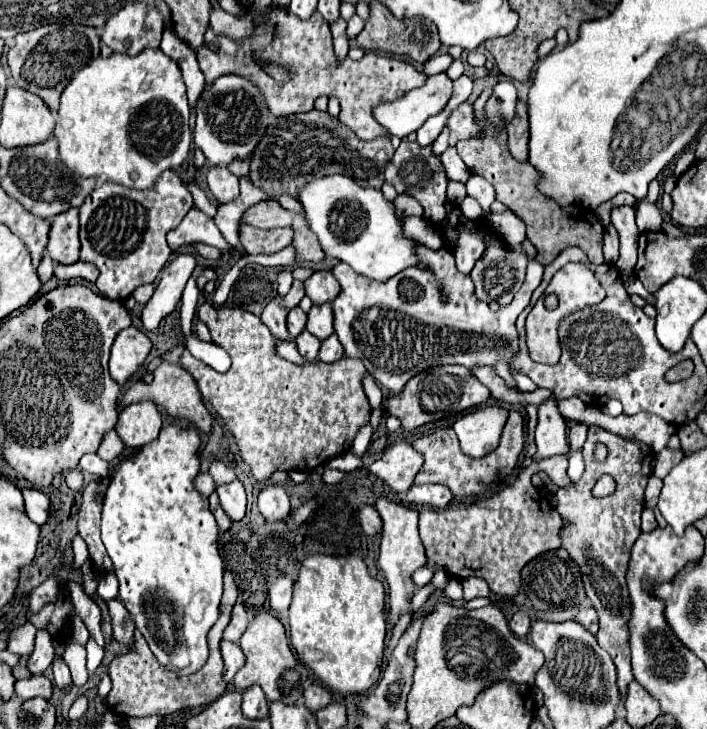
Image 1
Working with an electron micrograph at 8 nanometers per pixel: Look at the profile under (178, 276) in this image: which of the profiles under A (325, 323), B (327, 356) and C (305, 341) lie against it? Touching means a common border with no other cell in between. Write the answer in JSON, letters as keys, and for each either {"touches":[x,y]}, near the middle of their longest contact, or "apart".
{"A":"apart","B":"apart","C":"apart"}

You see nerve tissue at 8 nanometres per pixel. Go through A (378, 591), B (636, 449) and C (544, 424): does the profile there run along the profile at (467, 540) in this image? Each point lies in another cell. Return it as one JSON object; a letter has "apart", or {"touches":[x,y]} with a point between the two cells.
{"A":"apart","B":{"touches":[564,525]},"C":{"touches":[551,456]}}

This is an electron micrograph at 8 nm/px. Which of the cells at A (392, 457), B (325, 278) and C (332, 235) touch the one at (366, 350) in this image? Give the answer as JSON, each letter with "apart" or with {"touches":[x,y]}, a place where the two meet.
{"A":"apart","B":{"touches":[339,285]},"C":{"touches":[390,277]}}

